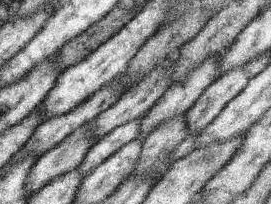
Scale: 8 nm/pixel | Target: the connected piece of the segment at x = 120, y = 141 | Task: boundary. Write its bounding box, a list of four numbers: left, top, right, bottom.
[79,112,147,177]

